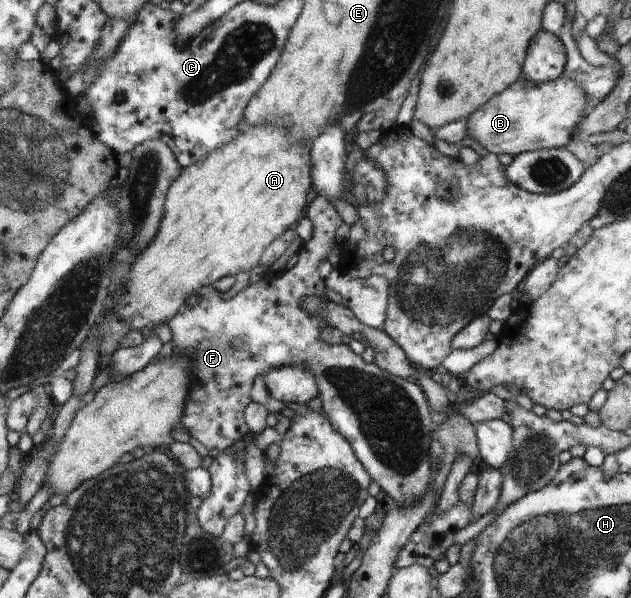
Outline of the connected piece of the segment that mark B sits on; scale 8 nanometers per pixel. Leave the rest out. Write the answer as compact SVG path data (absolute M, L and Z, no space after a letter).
M562 76L536 86L521 77L467 118L466 136L478 141L490 154L510 154L513 158L525 152L562 148L573 138L578 122L586 117L587 105L582 86L570 78Z

